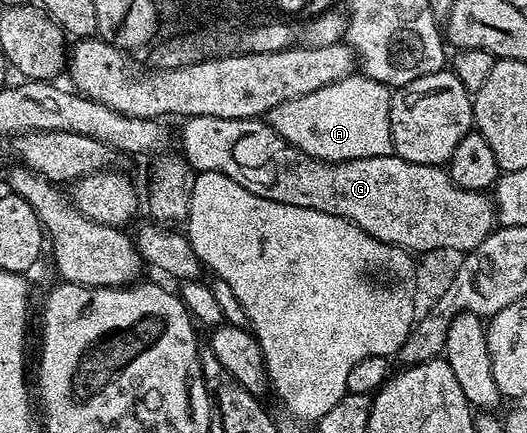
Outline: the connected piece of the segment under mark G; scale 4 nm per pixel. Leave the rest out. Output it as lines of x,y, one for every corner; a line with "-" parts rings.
198,116
187,119
180,130
179,149
193,171
209,170
230,176
234,184
242,184
246,192
290,204
298,208
314,208
350,220
360,230
391,246
401,246
409,252
448,249
467,252
478,248
497,225
496,207
487,193
458,188
444,166
414,164
392,154
377,158
359,158
349,162
324,162
302,152
287,142
267,121
255,118
219,118

